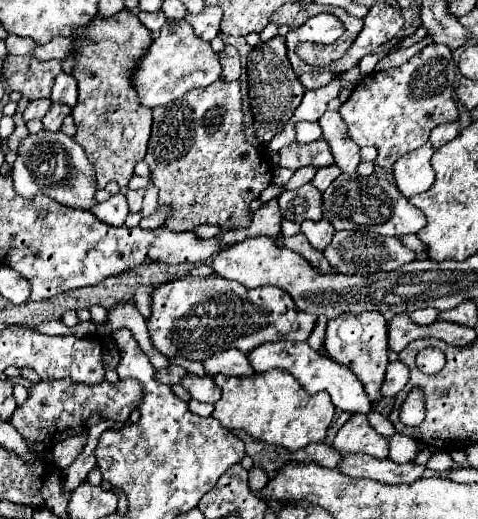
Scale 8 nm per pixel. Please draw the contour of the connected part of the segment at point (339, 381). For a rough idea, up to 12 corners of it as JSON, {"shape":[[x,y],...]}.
{"shape":[[265,342],[247,354],[255,372],[281,368],[335,408],[371,412],[351,368],[307,342]]}

